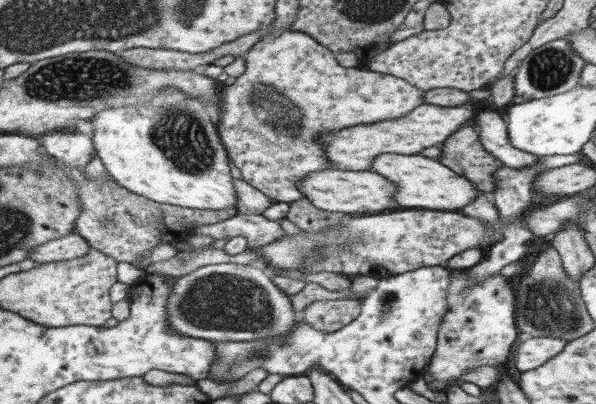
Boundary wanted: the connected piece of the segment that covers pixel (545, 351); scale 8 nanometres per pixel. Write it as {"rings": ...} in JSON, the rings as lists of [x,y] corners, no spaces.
{"rings":[[[527,336],[522,344],[518,344],[518,350],[512,350],[514,356],[512,365],[520,373],[534,370],[546,360],[550,360],[552,356],[556,356],[566,346],[566,343],[566,340],[562,338]]]}

